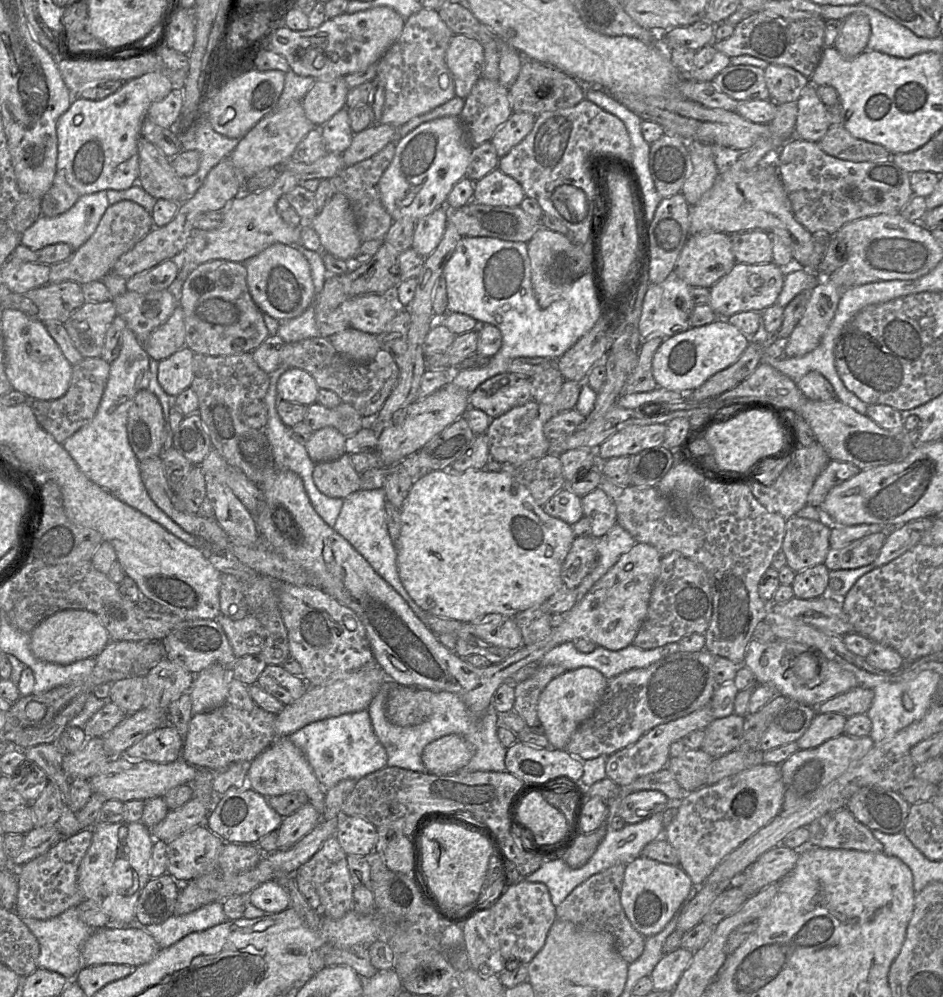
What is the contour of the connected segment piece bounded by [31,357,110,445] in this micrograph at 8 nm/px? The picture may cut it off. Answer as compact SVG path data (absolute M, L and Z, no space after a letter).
M102 357L84 358L73 365L72 378L67 392L55 400L33 400L31 408L41 427L63 445L65 440L76 433L95 416L109 377L110 363Z

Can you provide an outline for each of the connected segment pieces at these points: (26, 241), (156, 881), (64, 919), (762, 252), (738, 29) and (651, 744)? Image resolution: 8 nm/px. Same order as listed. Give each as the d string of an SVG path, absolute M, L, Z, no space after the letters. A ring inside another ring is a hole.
M102 190L92 194L81 195L69 210L56 217L41 215L21 235L21 244L32 250L38 250L47 245L64 242L77 250L93 235L105 211L110 206L109 200L107 199L107 191Z
M168 873L150 878L137 901L135 923L140 927L160 924L173 915L179 883Z
M71 907L56 917L47 920L21 918L39 943L40 953L37 959L37 968L46 969L73 980L83 968L81 951L84 943L94 929L86 925L78 916L77 907Z
M747 230L730 235L737 262L759 264L772 261L771 235L763 230Z
M753 12L733 26L733 32L729 37L713 41L712 44L727 57L750 55L769 64L791 67L809 78L825 47L824 22L821 17L794 20Z
M710 703L676 720L657 725L645 733L635 743L609 755L606 763L606 775L619 786L626 786L635 779L657 772L666 767L670 755L670 746L694 730L704 730L714 720Z

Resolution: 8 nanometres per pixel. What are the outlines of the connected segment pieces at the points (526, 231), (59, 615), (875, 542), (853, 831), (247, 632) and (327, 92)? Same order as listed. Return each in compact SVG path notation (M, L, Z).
M470 201L468 204L449 209L447 220L452 222L462 237L493 237L505 241L528 243L541 227L540 220L527 214L520 206L490 206Z
M65 609L48 616L33 628L30 632L30 650L42 661L67 665L96 657L110 640L97 614L88 610Z
M878 532L852 541L843 548L830 548L824 564L829 570L850 570L867 566L876 560L886 538L885 533Z
M846 808L827 813L807 826L809 847L881 853L884 847L871 830Z
M252 612L240 620L232 620L221 613L216 620L223 628L237 658L261 652L266 631Z
M343 77L330 81L316 80L301 100L306 118L315 127L322 126L340 109L346 108L349 90Z

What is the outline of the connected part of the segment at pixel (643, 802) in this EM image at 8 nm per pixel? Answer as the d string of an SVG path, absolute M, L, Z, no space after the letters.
M640 790L625 796L618 808L620 815L627 824L643 821L655 813L663 812L671 801L657 790Z

